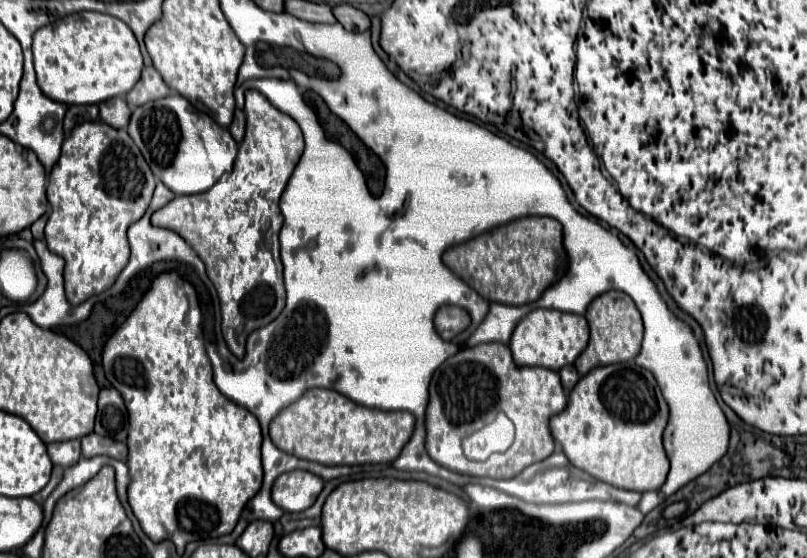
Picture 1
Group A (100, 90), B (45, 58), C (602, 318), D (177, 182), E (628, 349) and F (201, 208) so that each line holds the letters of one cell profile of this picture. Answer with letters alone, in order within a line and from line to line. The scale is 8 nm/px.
A B
C E
D
F

